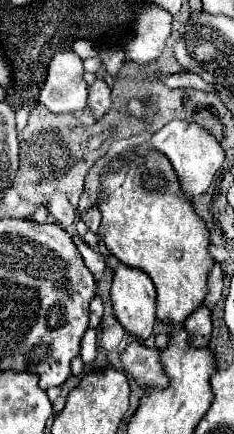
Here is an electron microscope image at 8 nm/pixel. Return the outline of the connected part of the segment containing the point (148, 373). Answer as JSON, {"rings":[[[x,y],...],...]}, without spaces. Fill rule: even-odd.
{"rings":[[[131,341],[121,353],[123,369],[139,383],[151,387],[167,387],[169,377],[161,369],[159,349],[149,349],[139,341]]]}

